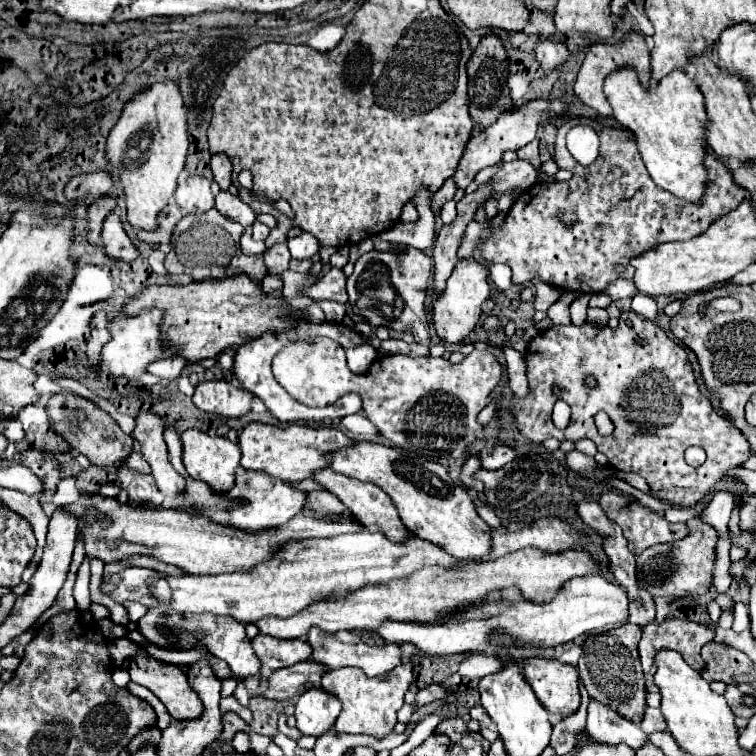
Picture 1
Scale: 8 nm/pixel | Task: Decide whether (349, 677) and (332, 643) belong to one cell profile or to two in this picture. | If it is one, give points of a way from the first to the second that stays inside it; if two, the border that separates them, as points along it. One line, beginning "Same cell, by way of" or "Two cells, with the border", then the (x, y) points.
Two cells, with the border (328, 670), (355, 667), (360, 668), (369, 678), (372, 678), (382, 676), (394, 670), (402, 663)

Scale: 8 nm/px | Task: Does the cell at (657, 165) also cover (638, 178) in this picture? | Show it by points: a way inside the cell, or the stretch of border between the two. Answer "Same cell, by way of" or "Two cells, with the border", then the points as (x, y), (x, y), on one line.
Two cells, with the border (637, 146), (652, 181), (657, 186), (660, 186), (660, 189), (668, 192)

